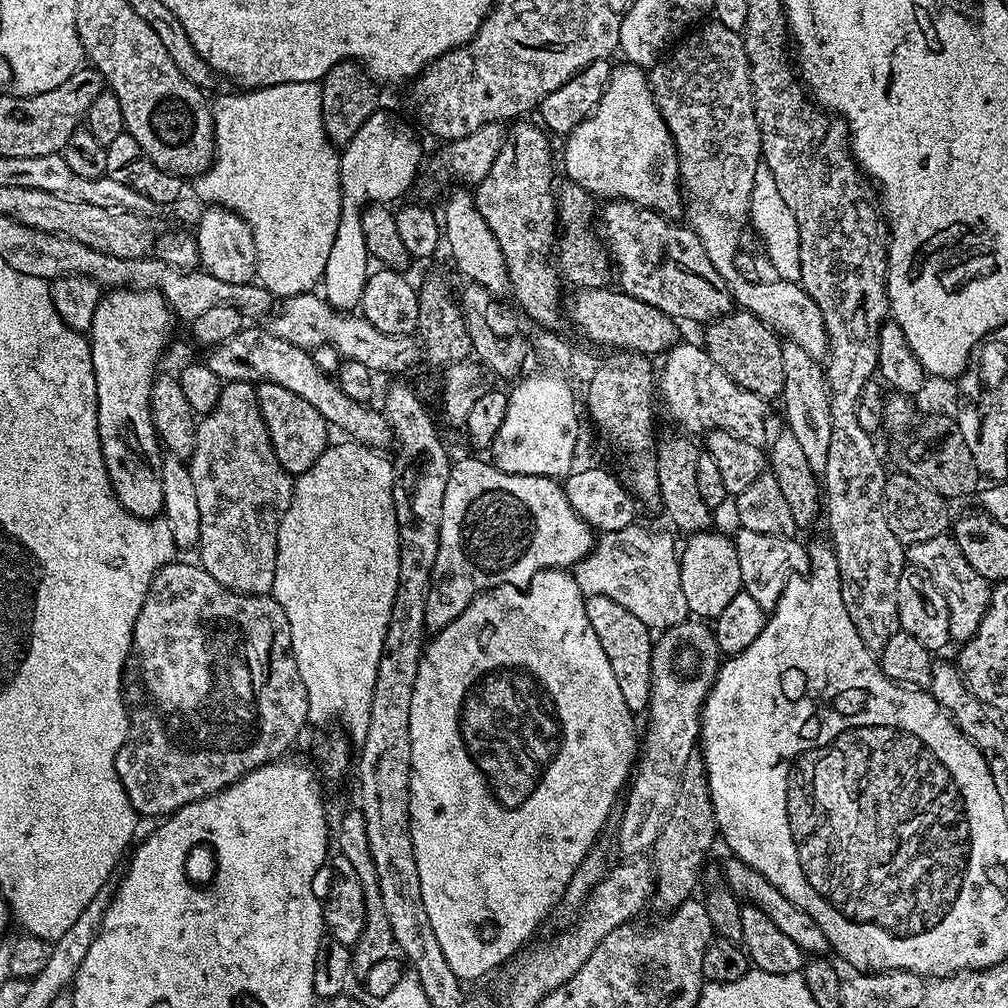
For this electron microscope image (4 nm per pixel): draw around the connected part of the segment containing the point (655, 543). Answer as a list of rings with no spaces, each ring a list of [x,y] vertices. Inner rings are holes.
[[[636,526],[625,531],[619,540],[620,544],[610,545],[608,552],[598,553],[599,551],[597,551],[595,554],[589,554],[571,569],[570,575],[578,582],[580,593],[585,598],[589,596],[614,598],[622,606],[626,606],[628,610],[638,614],[638,618],[642,618],[642,622],[650,630],[657,630],[656,628],[670,630],[676,624],[685,623],[689,619],[690,613],[680,581],[678,544],[676,546],[672,541],[671,534],[668,532],[643,532],[639,526]]]

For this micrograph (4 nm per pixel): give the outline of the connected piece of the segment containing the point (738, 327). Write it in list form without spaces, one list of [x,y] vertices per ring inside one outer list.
[[[732,310],[705,325],[704,349],[740,386],[763,400],[777,399],[783,392],[785,374],[782,342],[772,328],[743,310]]]

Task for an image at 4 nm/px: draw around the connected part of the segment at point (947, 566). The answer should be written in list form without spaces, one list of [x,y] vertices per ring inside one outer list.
[[[948,534],[926,538],[926,542],[907,545],[906,560],[911,567],[923,570],[946,598],[951,639],[967,642],[980,628],[980,620],[988,608],[990,581],[982,574],[978,574],[978,570],[974,570],[970,562],[966,562],[966,554],[962,554],[955,539]]]

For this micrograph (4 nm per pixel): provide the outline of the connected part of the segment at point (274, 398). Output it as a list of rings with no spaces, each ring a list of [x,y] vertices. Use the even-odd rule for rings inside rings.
[[[272,380],[255,385],[256,401],[266,424],[270,442],[274,446],[274,454],[288,475],[295,478],[300,476],[323,454],[330,443],[328,431],[330,425],[305,398],[299,397],[285,386],[276,385]]]

